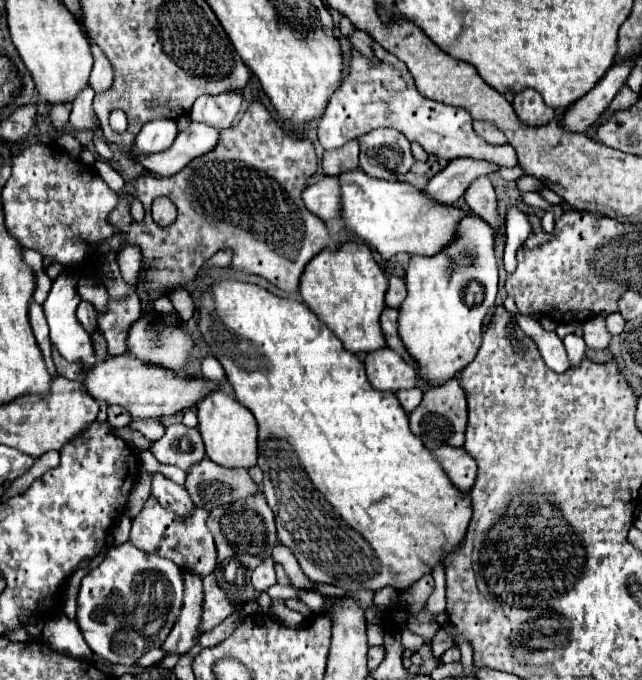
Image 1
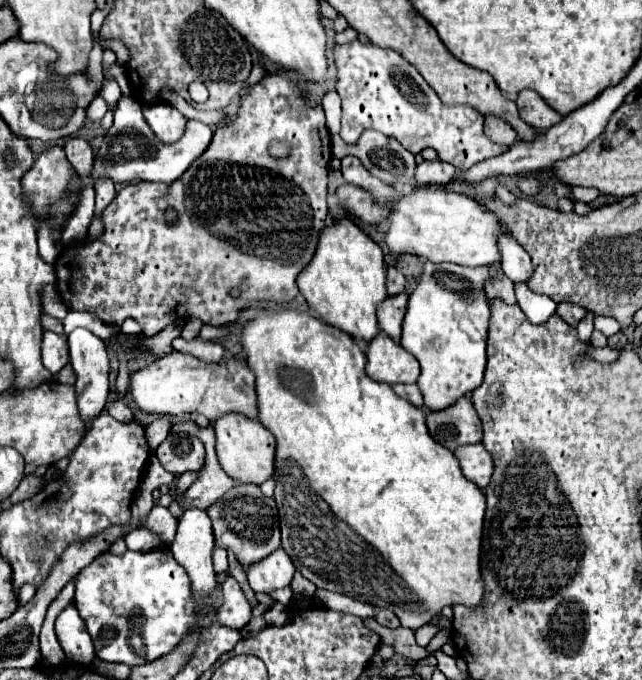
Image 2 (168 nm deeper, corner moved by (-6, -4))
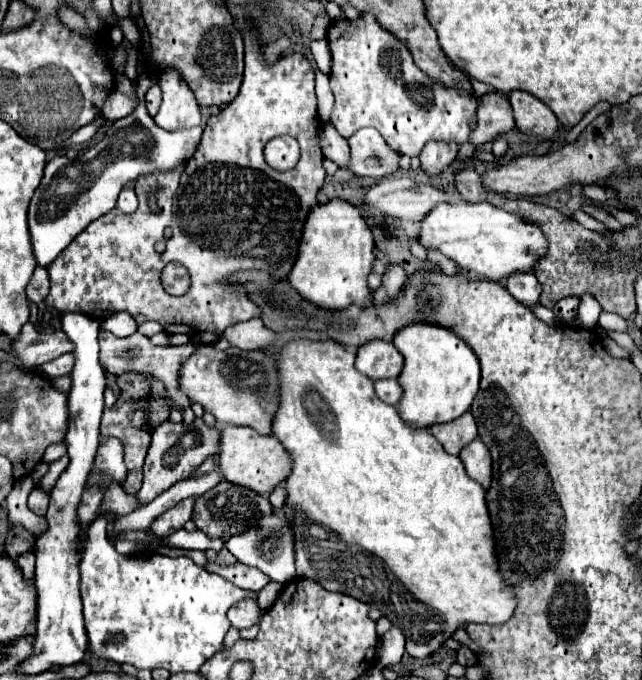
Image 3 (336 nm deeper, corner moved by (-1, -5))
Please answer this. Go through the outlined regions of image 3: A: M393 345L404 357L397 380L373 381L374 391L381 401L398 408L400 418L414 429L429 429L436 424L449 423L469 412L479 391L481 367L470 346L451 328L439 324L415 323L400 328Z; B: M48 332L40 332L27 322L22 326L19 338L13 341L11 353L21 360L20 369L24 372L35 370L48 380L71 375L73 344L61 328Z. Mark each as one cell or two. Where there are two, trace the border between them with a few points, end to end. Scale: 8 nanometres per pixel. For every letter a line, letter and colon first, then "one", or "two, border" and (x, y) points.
A: two, border (397, 379), (402, 392), (397, 406)
B: two, border (72, 352), (60, 354), (42, 363), (35, 370)

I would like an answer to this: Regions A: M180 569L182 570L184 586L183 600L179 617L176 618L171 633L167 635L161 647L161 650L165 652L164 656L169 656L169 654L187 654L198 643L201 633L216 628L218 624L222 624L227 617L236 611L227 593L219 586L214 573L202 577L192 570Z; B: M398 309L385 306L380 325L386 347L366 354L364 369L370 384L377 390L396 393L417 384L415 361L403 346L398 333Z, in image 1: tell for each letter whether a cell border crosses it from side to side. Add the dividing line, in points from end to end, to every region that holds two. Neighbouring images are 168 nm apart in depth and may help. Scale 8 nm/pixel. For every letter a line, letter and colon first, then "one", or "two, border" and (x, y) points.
A: two, border (203, 577), (203, 603), (199, 619), (199, 628), (202, 632)
B: two, border (386, 347), (394, 350), (414, 367)

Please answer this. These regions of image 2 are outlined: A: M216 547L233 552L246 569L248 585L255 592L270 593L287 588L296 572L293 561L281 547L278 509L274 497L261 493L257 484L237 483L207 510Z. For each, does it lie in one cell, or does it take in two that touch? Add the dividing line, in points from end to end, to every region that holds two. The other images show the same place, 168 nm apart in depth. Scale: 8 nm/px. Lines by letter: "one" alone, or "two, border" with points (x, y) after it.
A: two, border (280, 547), (277, 547), (260, 561), (253, 562), (247, 569)

